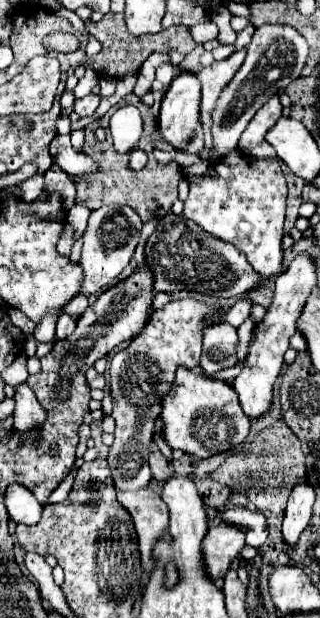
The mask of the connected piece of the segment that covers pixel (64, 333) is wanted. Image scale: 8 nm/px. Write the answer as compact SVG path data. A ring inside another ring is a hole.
M61 313L61 315L59 315L59 321L57 321L57 339L59 339L59 341L67 339L67 337L73 333L75 323L77 323L77 321L75 321L73 317L69 317L67 313Z

